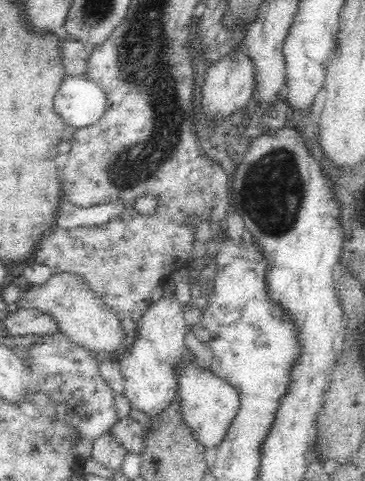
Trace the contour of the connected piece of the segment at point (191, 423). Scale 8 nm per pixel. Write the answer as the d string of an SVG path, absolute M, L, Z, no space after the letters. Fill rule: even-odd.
M182 364L178 403L187 426L196 440L208 450L220 446L228 435L232 421L240 408L239 392L212 371L199 369L195 364Z

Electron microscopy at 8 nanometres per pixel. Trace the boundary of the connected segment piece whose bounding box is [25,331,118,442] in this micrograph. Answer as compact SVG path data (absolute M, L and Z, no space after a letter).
M62 332L46 336L44 344L28 346L30 353L29 372L31 380L25 386L30 392L42 391L58 407L60 419L66 419L81 432L80 439L94 442L98 437L111 431L118 420L114 403L114 391L108 381L100 375L101 359L95 351L72 342Z

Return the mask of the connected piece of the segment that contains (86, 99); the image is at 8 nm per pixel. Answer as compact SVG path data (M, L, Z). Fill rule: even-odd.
M67 75L55 94L54 108L74 129L96 124L106 112L106 94L86 76Z

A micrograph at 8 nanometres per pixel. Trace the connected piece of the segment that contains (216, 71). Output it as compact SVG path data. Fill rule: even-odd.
M236 48L234 52L225 54L214 62L209 68L204 85L202 86L202 114L208 119L212 117L223 117L232 111L237 111L244 106L256 91L256 64L250 53L244 48Z

